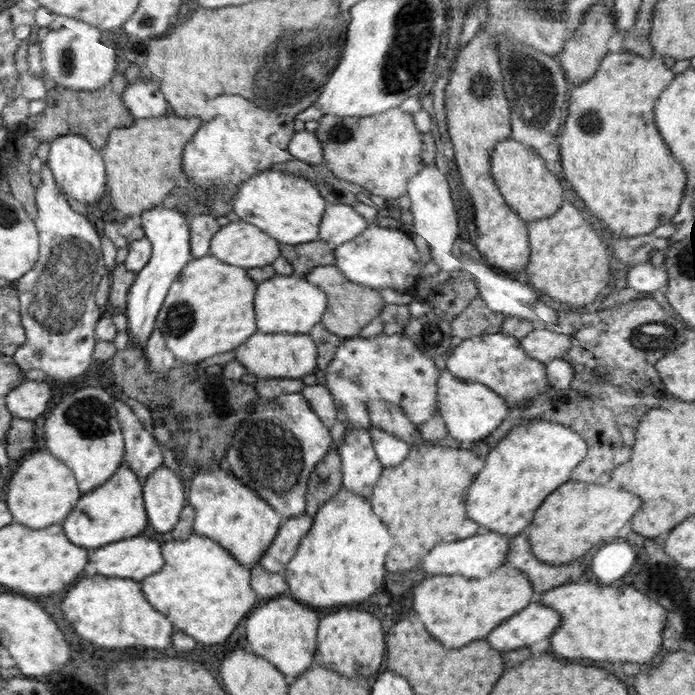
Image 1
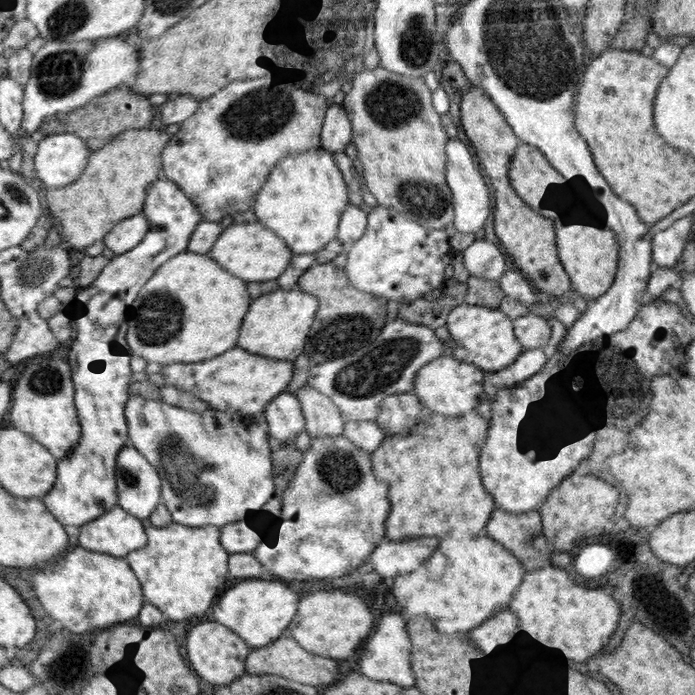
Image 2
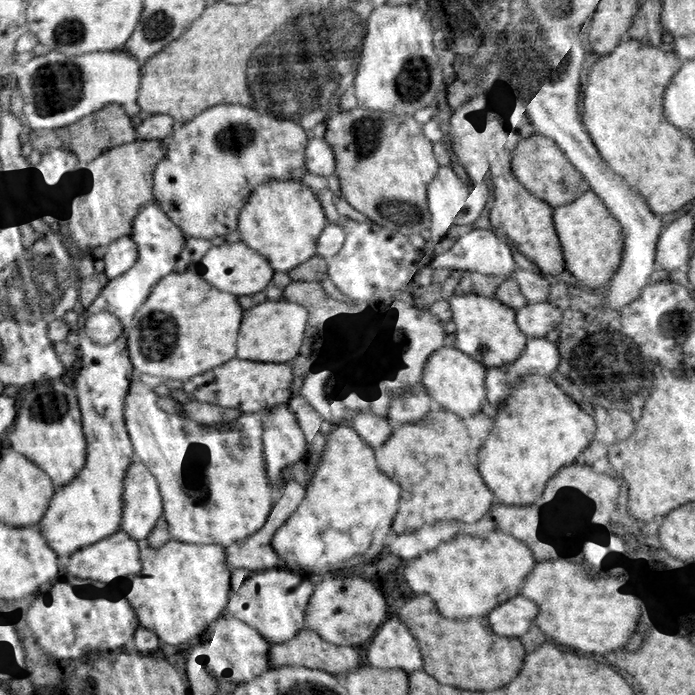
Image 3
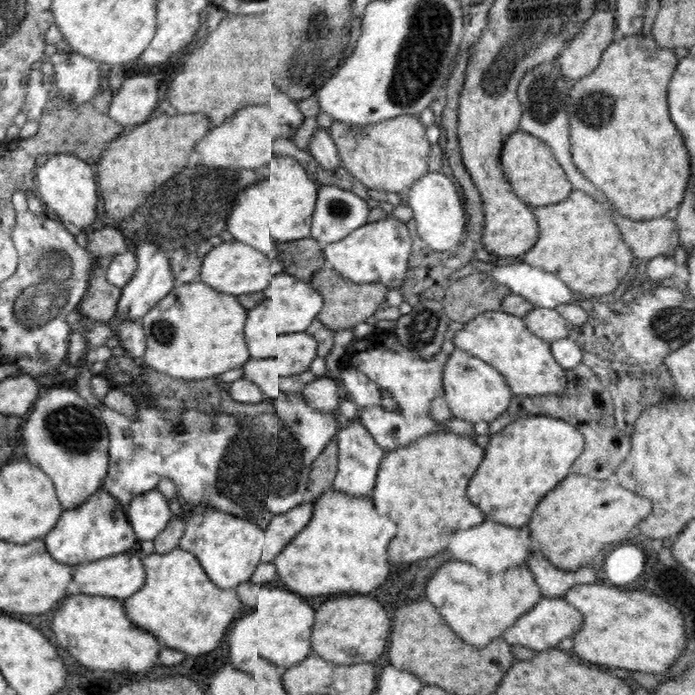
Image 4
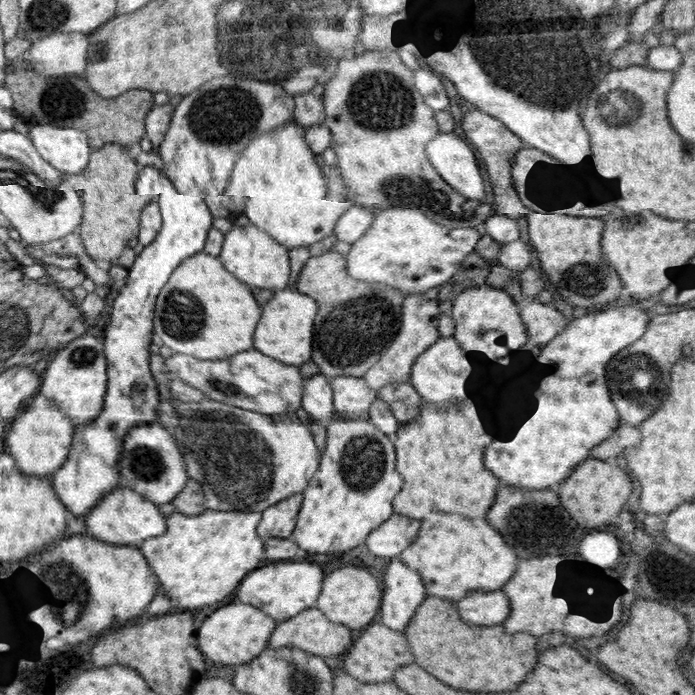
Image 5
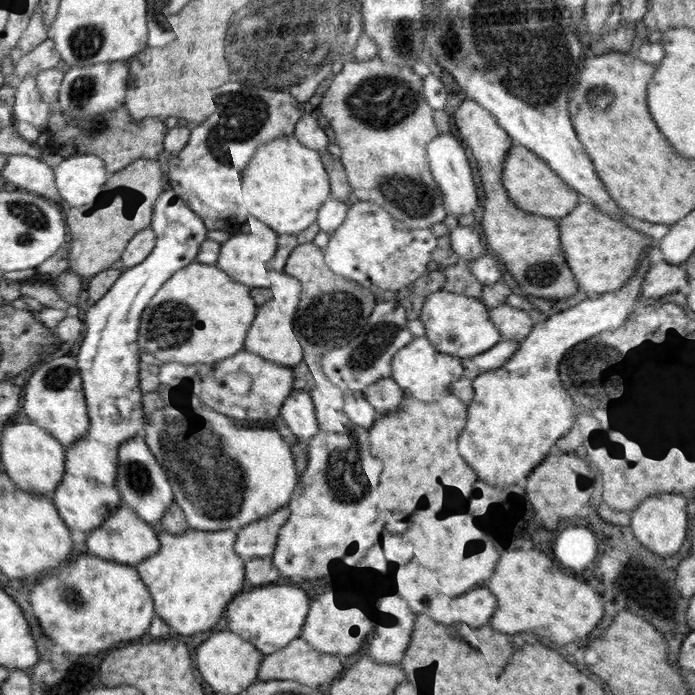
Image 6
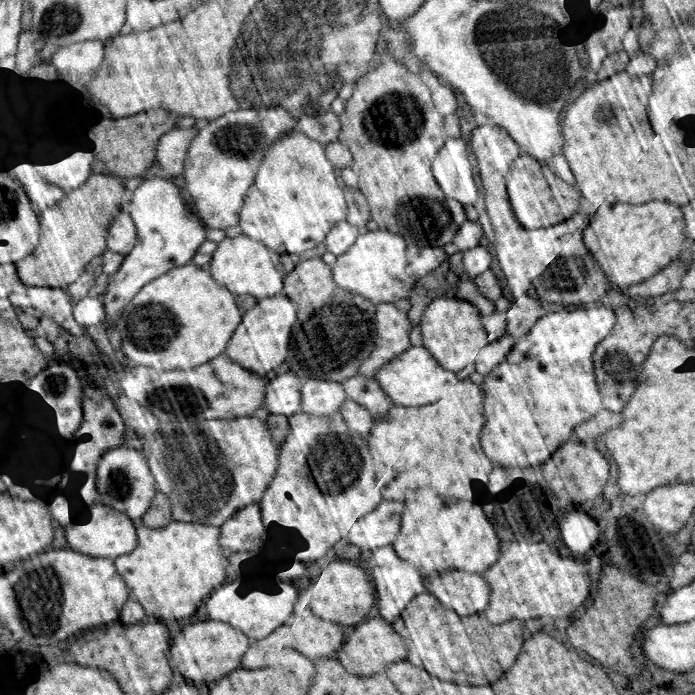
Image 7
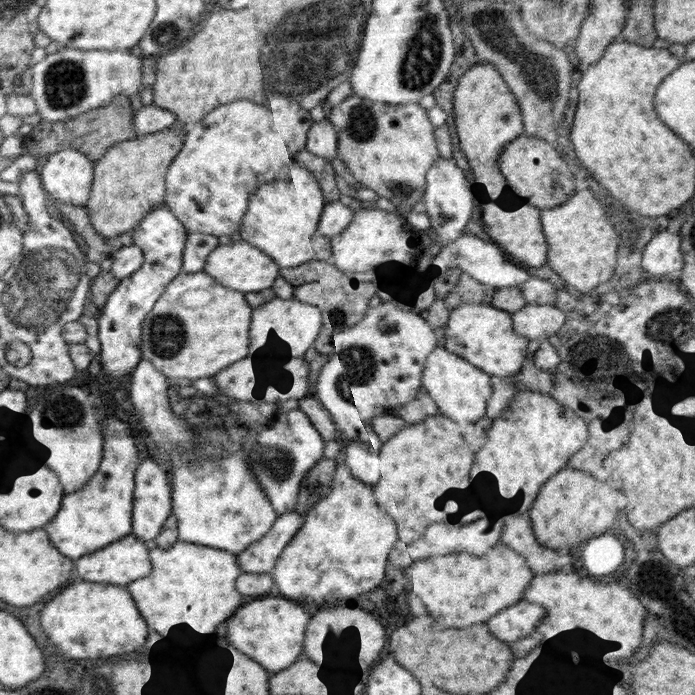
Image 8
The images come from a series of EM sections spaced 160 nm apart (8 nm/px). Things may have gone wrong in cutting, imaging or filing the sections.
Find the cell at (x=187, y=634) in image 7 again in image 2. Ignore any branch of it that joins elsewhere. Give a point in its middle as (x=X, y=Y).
(x=218, y=654)

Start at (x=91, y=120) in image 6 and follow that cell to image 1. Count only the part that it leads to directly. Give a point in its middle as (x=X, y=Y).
(x=92, y=115)

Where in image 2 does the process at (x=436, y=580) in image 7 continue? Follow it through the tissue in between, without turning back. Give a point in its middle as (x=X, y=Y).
(x=498, y=634)

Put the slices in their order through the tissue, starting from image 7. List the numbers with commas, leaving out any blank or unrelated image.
7, 5, 6, 2, 3, 8, 1, 4

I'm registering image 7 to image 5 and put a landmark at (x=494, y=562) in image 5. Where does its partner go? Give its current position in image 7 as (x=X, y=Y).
(x=486, y=554)

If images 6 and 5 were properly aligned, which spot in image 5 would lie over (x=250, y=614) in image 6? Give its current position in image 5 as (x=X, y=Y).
(x=265, y=591)

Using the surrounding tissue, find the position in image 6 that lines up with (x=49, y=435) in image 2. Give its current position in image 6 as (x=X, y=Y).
(x=58, y=431)

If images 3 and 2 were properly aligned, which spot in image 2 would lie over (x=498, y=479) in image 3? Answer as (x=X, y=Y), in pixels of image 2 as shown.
(x=498, y=493)

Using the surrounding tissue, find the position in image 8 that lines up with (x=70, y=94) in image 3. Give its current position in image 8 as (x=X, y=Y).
(x=79, y=92)

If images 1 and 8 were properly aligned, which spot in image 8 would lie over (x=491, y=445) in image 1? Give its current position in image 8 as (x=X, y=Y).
(x=490, y=427)

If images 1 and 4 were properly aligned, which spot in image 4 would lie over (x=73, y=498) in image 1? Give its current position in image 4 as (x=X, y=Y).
(x=55, y=506)

